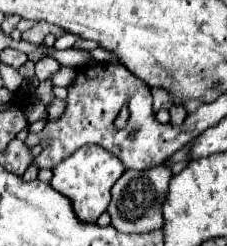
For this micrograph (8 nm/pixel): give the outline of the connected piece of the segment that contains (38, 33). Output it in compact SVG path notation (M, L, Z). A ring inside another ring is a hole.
M39 21L39 23L37 23L37 25L33 25L29 31L25 31L25 33L23 33L23 39L25 39L25 41L29 41L29 43L42 44L45 39L45 35L49 35L49 33L53 33L55 37L61 37L65 31L63 31L61 27L55 27L55 25L49 25L49 23Z

